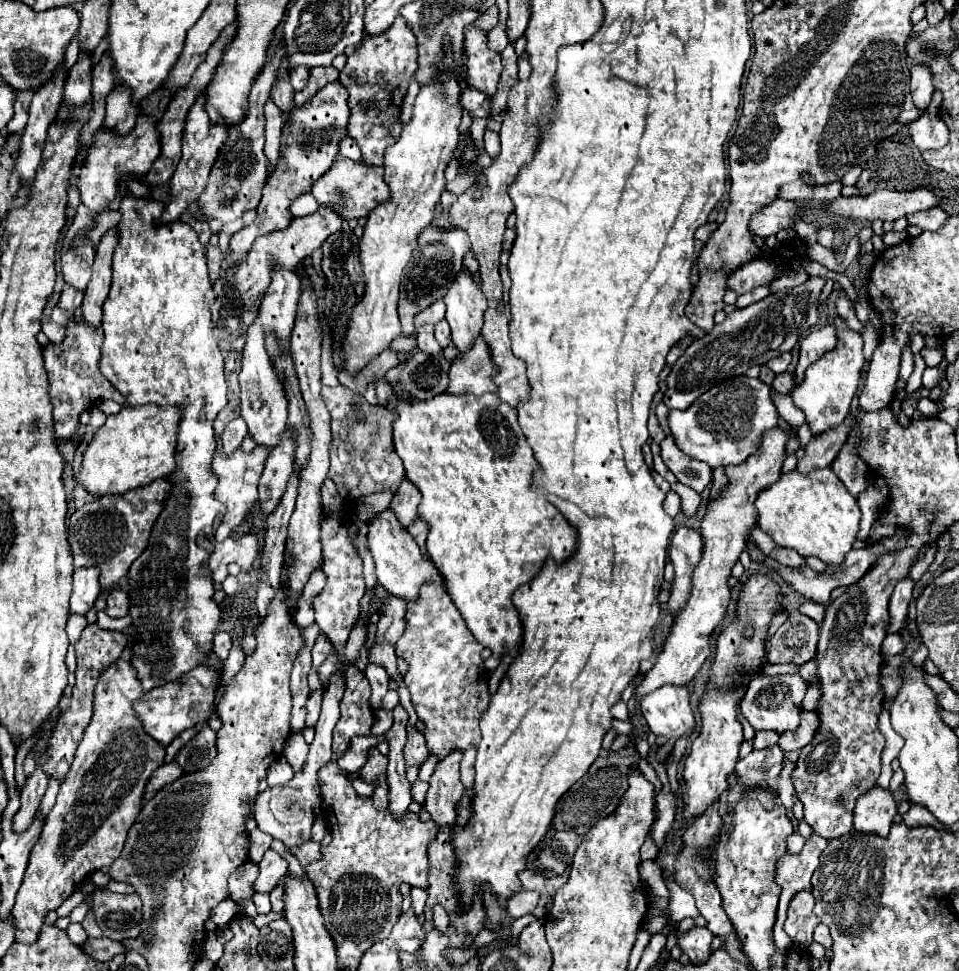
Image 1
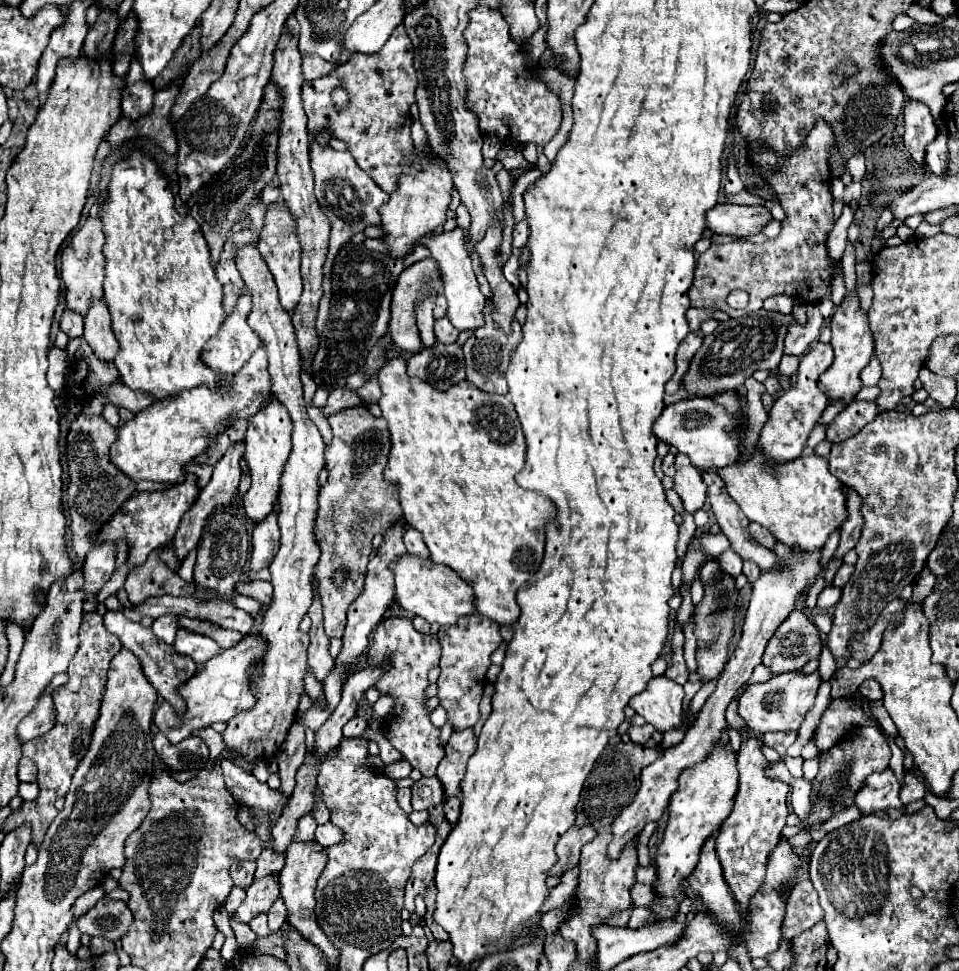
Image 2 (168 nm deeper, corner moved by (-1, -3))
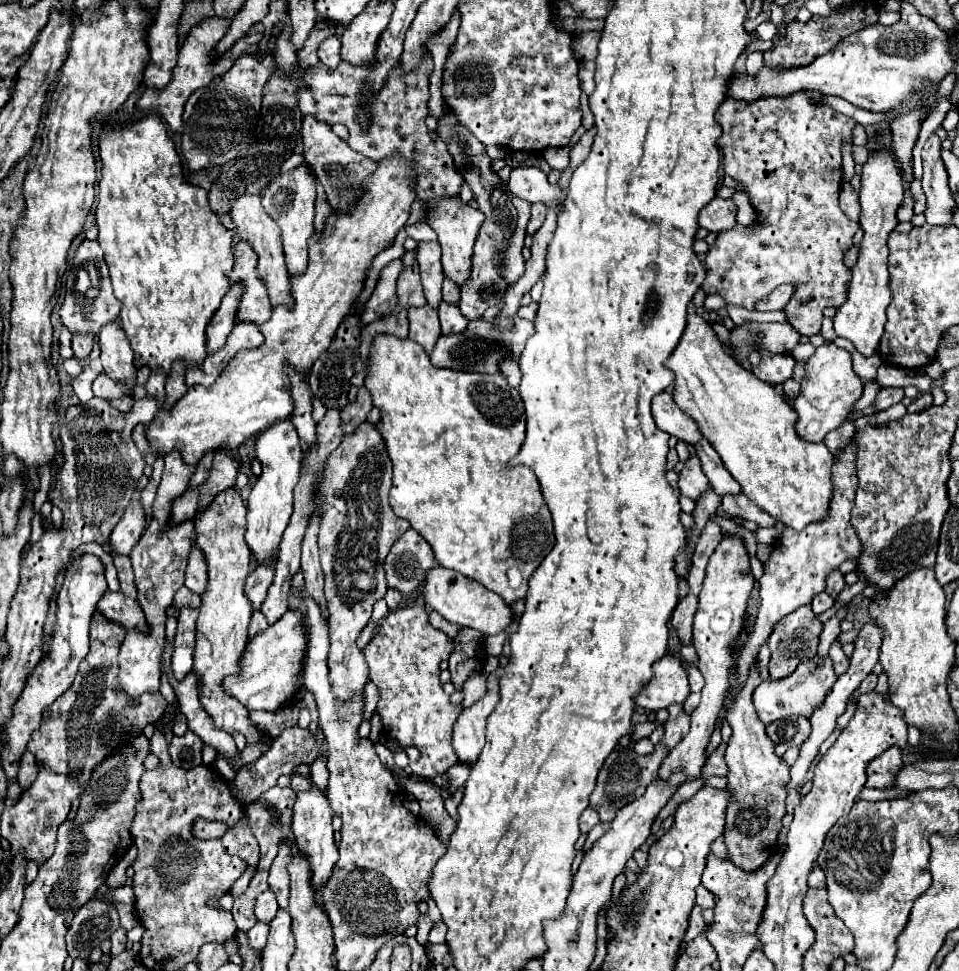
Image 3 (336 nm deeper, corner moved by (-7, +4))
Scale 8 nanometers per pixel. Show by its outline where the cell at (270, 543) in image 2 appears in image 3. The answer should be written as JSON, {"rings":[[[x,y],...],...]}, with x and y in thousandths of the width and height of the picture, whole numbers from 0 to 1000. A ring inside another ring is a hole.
{"rings":[[[267,584],[254,602],[254,611],[263,623],[265,629],[269,629],[277,617],[277,609],[284,602],[284,594],[286,594],[286,584]]]}

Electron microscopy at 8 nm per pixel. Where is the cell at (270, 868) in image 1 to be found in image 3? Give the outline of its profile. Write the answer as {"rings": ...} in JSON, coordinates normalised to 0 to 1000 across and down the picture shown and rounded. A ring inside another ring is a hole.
{"rings":[[[275,918],[269,922],[267,926],[267,934],[265,934],[265,942],[271,951],[282,951],[288,944],[290,938],[290,930],[284,922],[284,918]]]}

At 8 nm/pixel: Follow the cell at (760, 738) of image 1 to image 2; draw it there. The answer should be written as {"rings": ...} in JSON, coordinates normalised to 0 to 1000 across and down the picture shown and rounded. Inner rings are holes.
{"rings":[[[799,754],[799,756],[795,758],[795,762],[797,762],[803,770],[807,770],[813,779],[818,779],[818,777],[820,777],[820,770],[830,762],[830,756],[828,756],[828,754]]]}

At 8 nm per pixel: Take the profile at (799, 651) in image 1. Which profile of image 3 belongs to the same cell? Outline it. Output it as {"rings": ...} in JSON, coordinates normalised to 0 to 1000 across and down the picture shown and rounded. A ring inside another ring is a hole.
{"rings":[[[845,623],[832,625],[830,629],[826,629],[824,633],[820,633],[818,637],[813,637],[813,640],[807,644],[805,654],[801,656],[801,662],[803,662],[801,693],[803,693],[803,699],[818,699],[818,697],[822,697],[836,681],[847,679],[847,677],[851,675],[851,668],[853,668],[855,650],[857,650],[857,642],[855,642],[853,635],[847,631]]]}

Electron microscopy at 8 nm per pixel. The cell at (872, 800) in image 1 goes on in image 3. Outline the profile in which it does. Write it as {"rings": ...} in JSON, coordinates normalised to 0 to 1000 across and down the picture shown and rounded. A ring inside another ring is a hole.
{"rings":[[[928,769],[926,773],[922,773],[922,778],[913,780],[905,788],[903,811],[909,811],[909,813],[928,811],[934,802],[934,794],[938,790],[941,790],[941,773],[938,773],[938,769]]]}

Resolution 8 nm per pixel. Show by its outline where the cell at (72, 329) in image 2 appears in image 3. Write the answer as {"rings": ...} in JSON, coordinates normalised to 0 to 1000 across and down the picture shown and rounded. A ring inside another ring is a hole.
{"rings":[[[75,345],[75,361],[79,370],[90,370],[96,361],[98,349],[96,345]]]}

